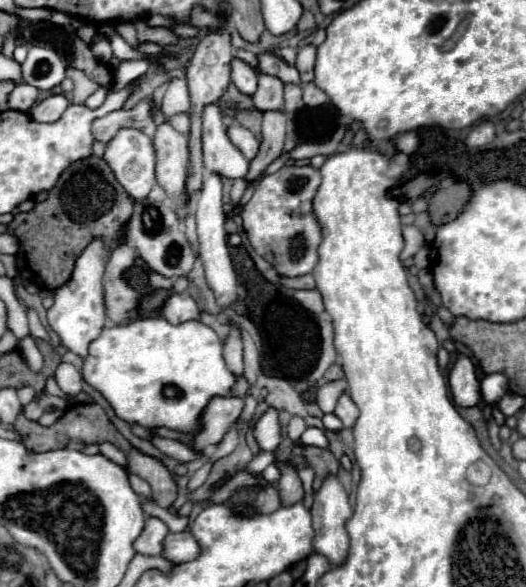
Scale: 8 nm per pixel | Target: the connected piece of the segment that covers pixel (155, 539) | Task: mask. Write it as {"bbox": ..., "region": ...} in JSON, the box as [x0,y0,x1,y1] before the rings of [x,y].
{"bbox":[133,515,169,555],"region":[[[149,515],[147,523],[145,523],[145,529],[137,537],[133,547],[141,555],[163,555],[163,551],[165,551],[163,541],[165,541],[167,535],[169,535],[169,527],[161,519]]]}

